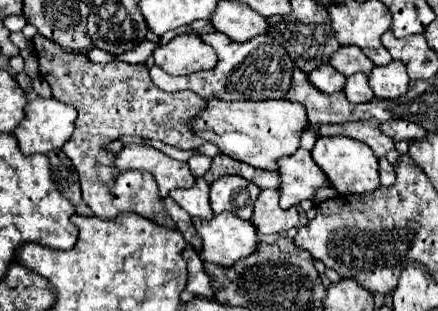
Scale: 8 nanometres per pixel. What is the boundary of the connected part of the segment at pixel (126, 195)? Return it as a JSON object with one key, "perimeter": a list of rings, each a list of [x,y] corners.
{"perimeter":[[[35,36],[33,38],[33,50],[39,58],[39,70],[41,76],[49,82],[51,90],[53,90],[53,98],[71,104],[77,108],[79,116],[75,120],[75,132],[73,136],[63,144],[63,152],[71,158],[73,166],[77,168],[79,180],[81,180],[81,190],[83,190],[83,200],[87,202],[87,206],[91,208],[91,212],[99,218],[115,218],[119,212],[135,212],[159,226],[165,228],[175,228],[175,222],[169,220],[169,216],[163,212],[163,198],[159,198],[157,194],[157,184],[151,176],[147,176],[147,172],[135,172],[135,170],[127,170],[127,172],[119,172],[113,166],[113,158],[115,154],[105,152],[103,144],[125,135],[137,135],[143,138],[153,138],[153,140],[161,140],[165,144],[177,146],[181,150],[195,150],[199,148],[205,140],[199,140],[189,128],[187,128],[187,120],[191,116],[195,116],[205,100],[199,98],[195,92],[175,92],[169,94],[161,88],[157,88],[153,84],[153,80],[149,78],[149,68],[147,64],[127,64],[127,62],[117,62],[111,60],[109,64],[91,64],[87,60],[85,54],[81,52],[67,52],[63,50],[59,44],[47,40],[45,36]]]}

